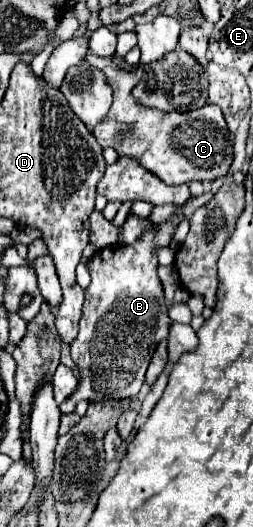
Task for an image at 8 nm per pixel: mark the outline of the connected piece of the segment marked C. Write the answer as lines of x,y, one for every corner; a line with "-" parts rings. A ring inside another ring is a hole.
87,53
87,63
101,69
113,87
111,111
103,119
103,123
93,129
93,135
103,149
113,147
119,155
131,155
139,159
143,167
159,175
159,179
163,179
167,185
181,185
191,181
211,183
213,179
219,179
229,173
229,167
233,163
233,141
229,143
229,129
221,107
205,105
201,109
177,113
177,117
173,117
169,113
143,107
131,97
131,89
143,77
141,63
129,65
125,57
117,53
111,57
97,57
-
121,127
131,127
133,131
121,139

